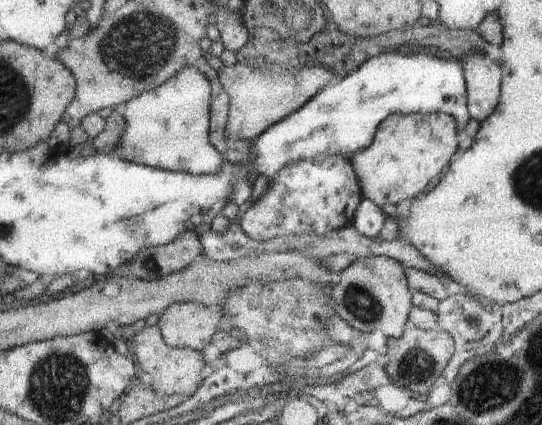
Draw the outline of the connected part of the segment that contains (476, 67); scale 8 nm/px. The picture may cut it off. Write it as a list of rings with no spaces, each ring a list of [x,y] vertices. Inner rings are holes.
[[[470,52],[459,59],[468,85],[471,118],[486,121],[499,108],[503,70],[486,52]]]

